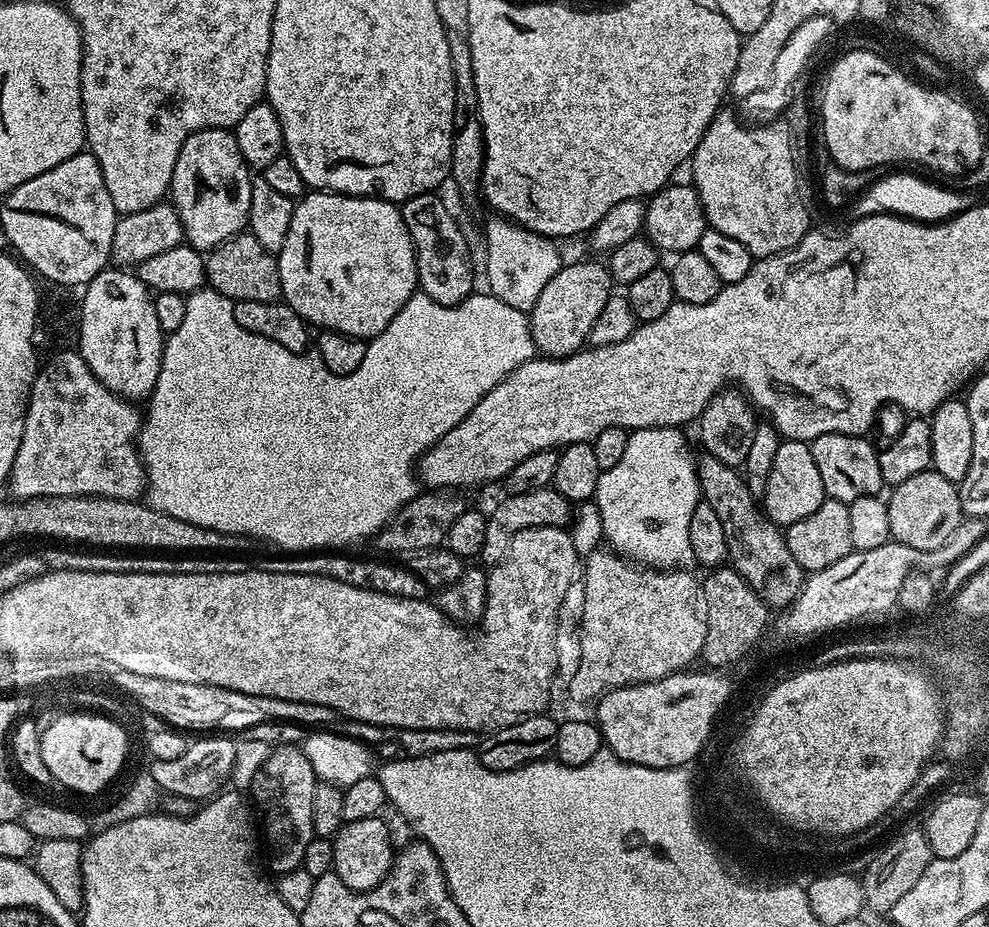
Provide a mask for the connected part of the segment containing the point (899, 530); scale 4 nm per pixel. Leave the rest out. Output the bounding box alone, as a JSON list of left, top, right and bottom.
[886,470,961,552]

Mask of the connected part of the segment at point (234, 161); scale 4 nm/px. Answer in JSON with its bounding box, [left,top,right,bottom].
[170,128,253,250]

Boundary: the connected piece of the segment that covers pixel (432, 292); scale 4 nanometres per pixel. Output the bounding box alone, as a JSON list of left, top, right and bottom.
[402,192,473,308]

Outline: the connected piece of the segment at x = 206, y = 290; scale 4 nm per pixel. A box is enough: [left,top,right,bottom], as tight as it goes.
[138,286,496,554]

